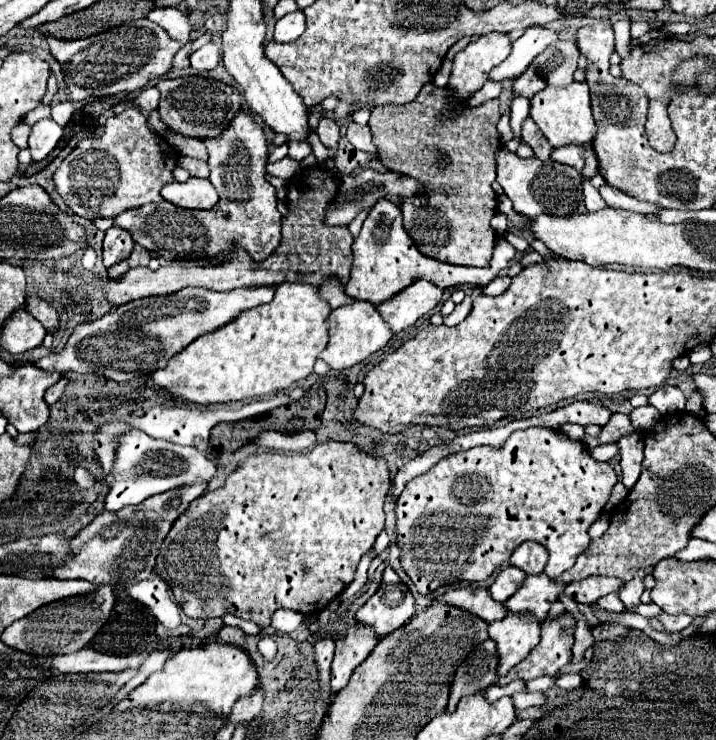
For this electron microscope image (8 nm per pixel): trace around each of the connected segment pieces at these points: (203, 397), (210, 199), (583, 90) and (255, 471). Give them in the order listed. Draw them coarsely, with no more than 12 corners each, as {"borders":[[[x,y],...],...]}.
{"borders":[[[305,282],[151,374],[195,404],[307,378],[331,306]],[[209,180],[169,182],[163,200],[191,210],[211,210],[219,196]],[[547,86],[529,116],[553,148],[587,144],[597,128],[589,86]],[[351,442],[247,456],[155,574],[189,618],[319,614],[385,526]]]}

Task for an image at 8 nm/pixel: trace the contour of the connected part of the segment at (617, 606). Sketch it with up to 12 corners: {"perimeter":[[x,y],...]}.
{"perimeter":[[617,594],[597,600],[605,612],[621,612],[625,606]]}

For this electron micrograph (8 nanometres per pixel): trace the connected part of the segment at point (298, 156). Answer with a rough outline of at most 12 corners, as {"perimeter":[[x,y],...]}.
{"perimeter":[[303,140],[289,142],[289,158],[301,162],[311,154]]}

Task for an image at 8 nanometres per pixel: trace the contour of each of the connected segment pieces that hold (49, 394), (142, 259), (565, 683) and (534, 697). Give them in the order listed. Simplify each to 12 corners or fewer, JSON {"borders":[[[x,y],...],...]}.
{"borders":[[[65,378],[45,392],[45,402],[53,406],[65,390]],[[137,244],[127,264],[147,266],[151,260],[149,250]],[[565,674],[557,680],[561,688],[581,686],[581,674]],[[517,692],[513,706],[517,712],[539,706],[545,700],[541,692]]]}

